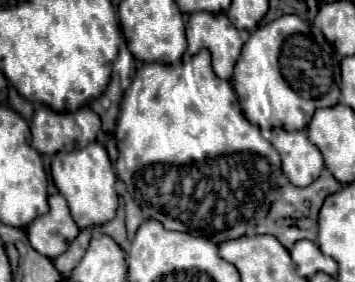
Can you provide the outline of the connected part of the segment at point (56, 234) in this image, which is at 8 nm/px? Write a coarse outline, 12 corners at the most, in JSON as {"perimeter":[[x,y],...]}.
{"perimeter":[[64,196],[26,228],[32,248],[54,260],[78,236]]}

